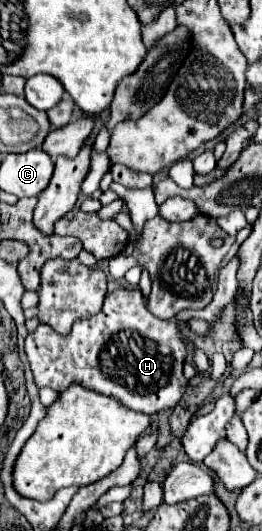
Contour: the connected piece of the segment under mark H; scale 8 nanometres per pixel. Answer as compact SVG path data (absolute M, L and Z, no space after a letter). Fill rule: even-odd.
M235 255L219 271L219 287L215 291L213 303L201 311L185 309L169 321L161 321L149 313L147 301L139 287L119 287L105 297L103 309L97 315L89 319L77 319L71 327L71 333L67 335L61 335L53 327L41 323L25 337L25 353L35 385L51 387L53 391L61 393L69 385L79 383L95 393L117 399L127 409L135 409L145 415L155 415L163 409L175 407L187 387L187 379L183 377L185 337L179 333L175 321L189 321L191 317L213 321L225 305L233 303L239 265L241 259Z

